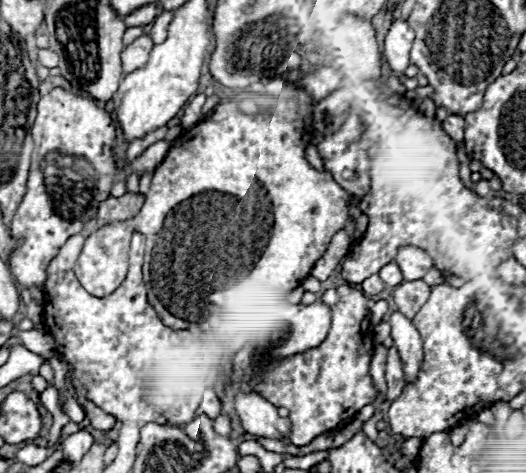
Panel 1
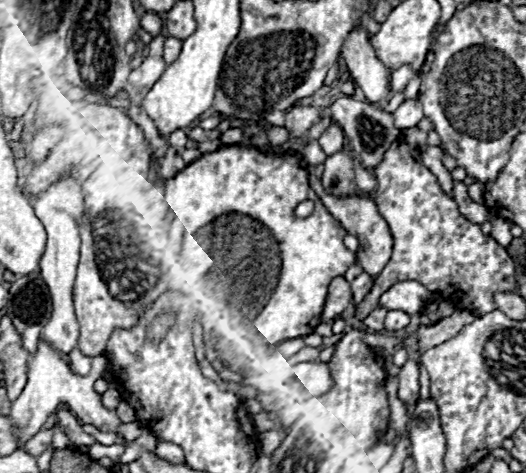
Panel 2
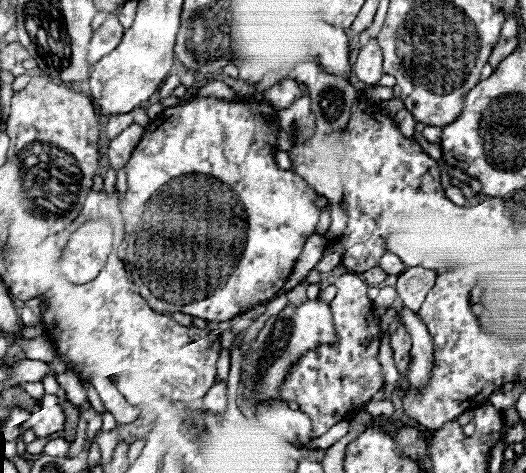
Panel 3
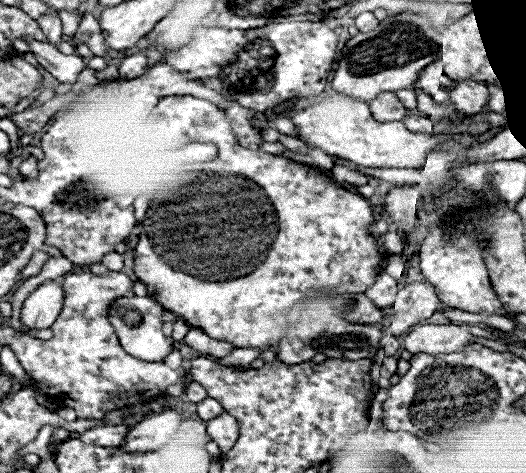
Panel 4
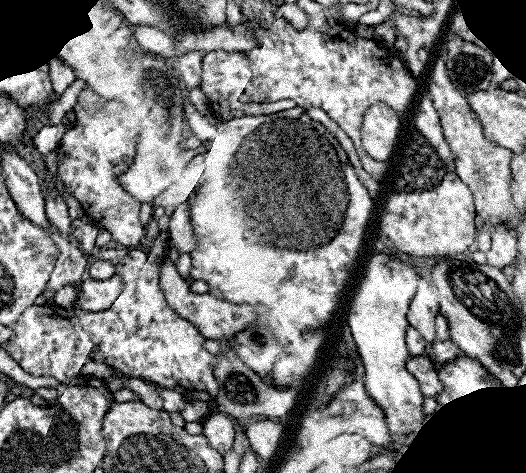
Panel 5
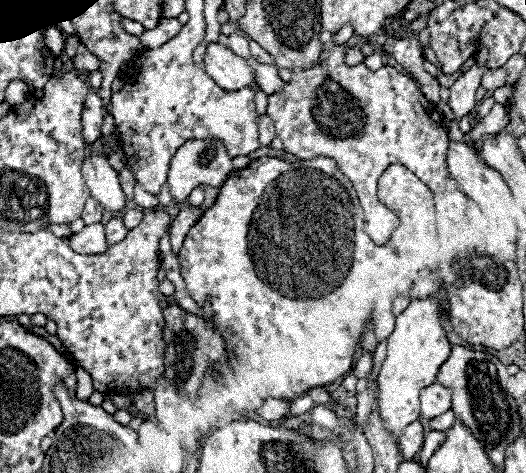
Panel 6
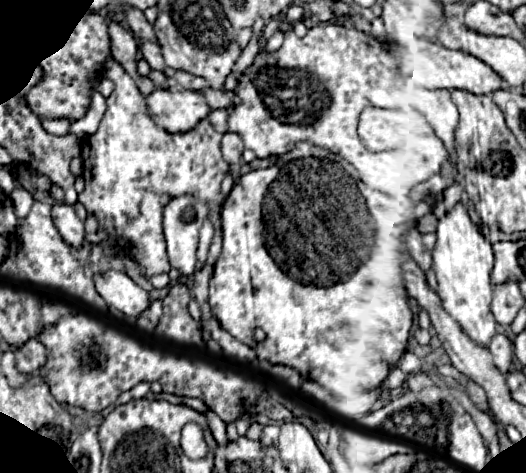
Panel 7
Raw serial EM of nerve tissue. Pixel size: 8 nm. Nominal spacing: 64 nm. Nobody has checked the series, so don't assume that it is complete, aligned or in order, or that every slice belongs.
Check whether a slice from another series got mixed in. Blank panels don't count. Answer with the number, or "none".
none

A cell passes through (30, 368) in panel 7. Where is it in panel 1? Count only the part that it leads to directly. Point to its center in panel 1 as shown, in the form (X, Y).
(511, 270)

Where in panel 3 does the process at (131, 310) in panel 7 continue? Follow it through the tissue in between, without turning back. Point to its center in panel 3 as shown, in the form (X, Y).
(423, 358)

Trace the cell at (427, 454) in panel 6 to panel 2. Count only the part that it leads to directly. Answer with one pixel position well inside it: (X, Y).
(150, 22)

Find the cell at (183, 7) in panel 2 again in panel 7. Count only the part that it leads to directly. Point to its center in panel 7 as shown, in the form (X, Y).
(522, 391)

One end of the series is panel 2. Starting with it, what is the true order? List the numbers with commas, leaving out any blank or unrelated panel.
2, 5, 3, 1, 4, 6, 7

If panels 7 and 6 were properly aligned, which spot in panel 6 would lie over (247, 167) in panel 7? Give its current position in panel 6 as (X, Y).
(268, 153)

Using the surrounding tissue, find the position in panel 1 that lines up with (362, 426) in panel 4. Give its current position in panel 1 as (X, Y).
(440, 117)

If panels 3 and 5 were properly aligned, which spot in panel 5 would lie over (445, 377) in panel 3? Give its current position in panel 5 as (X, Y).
(0, 194)

